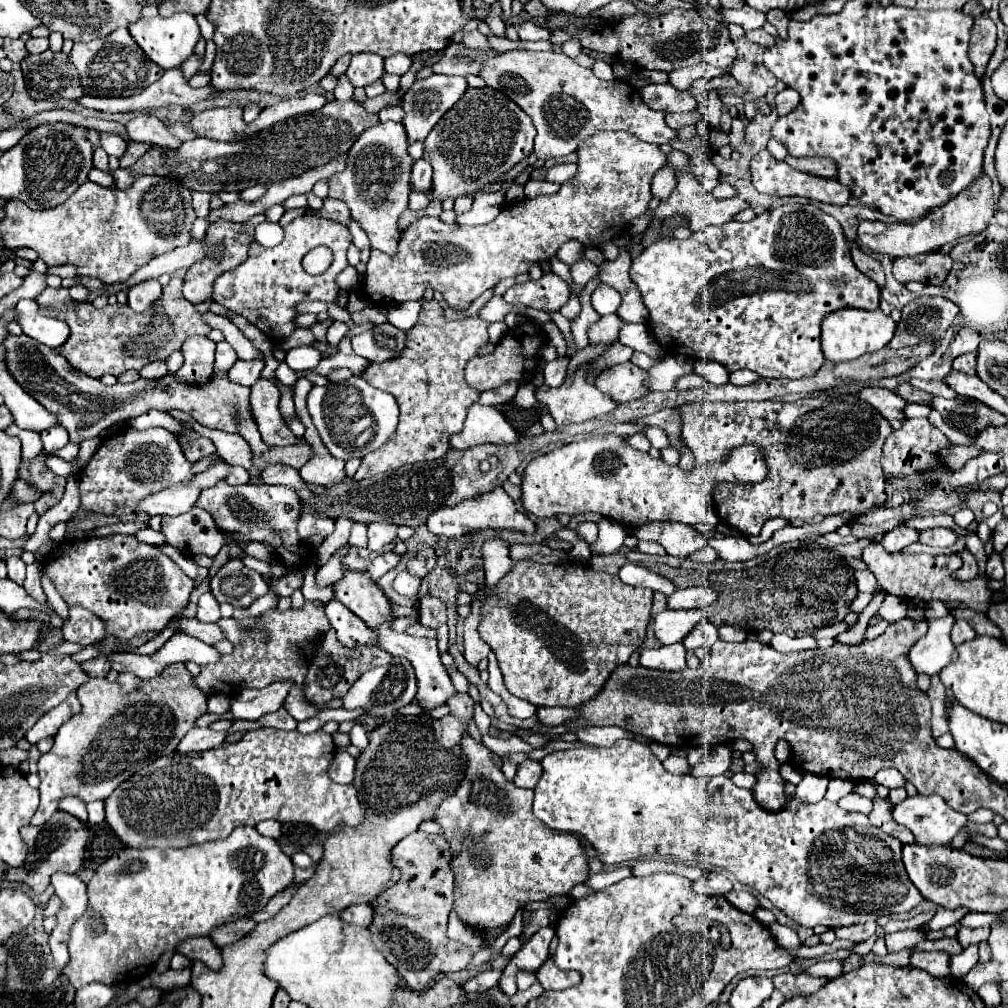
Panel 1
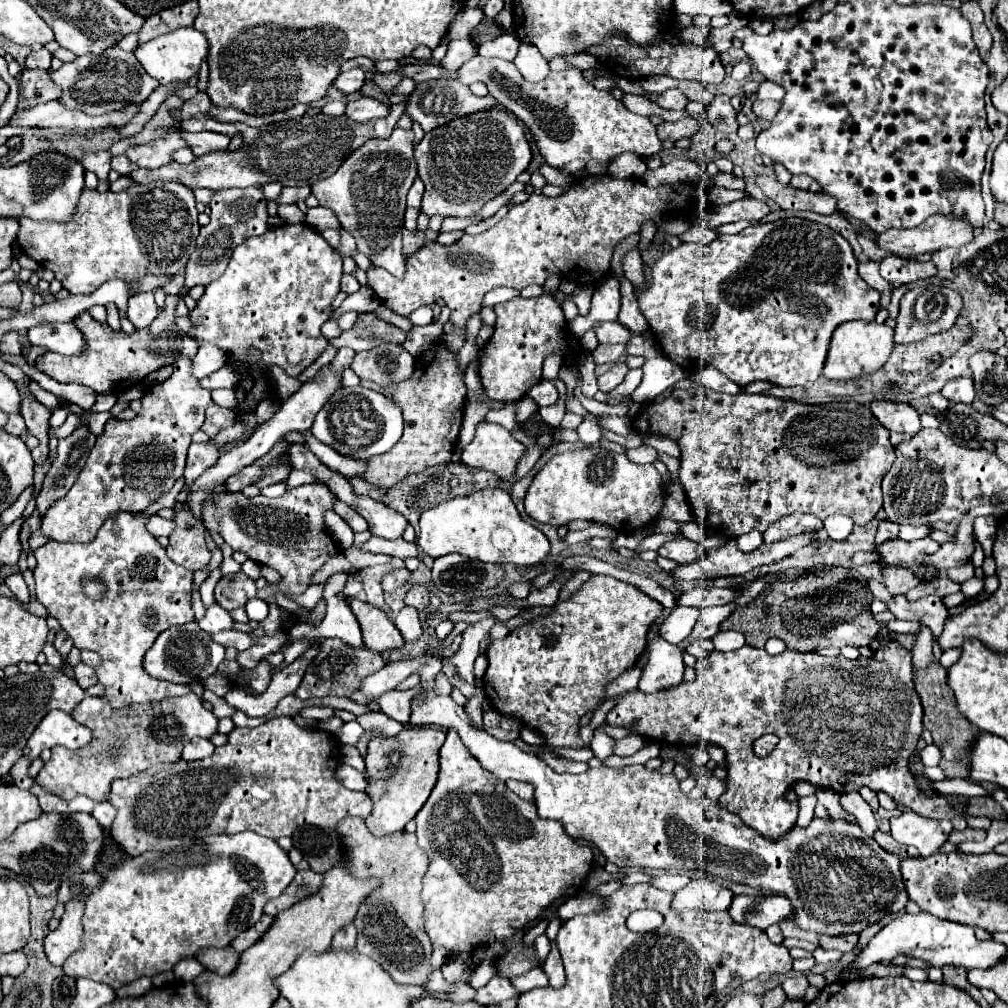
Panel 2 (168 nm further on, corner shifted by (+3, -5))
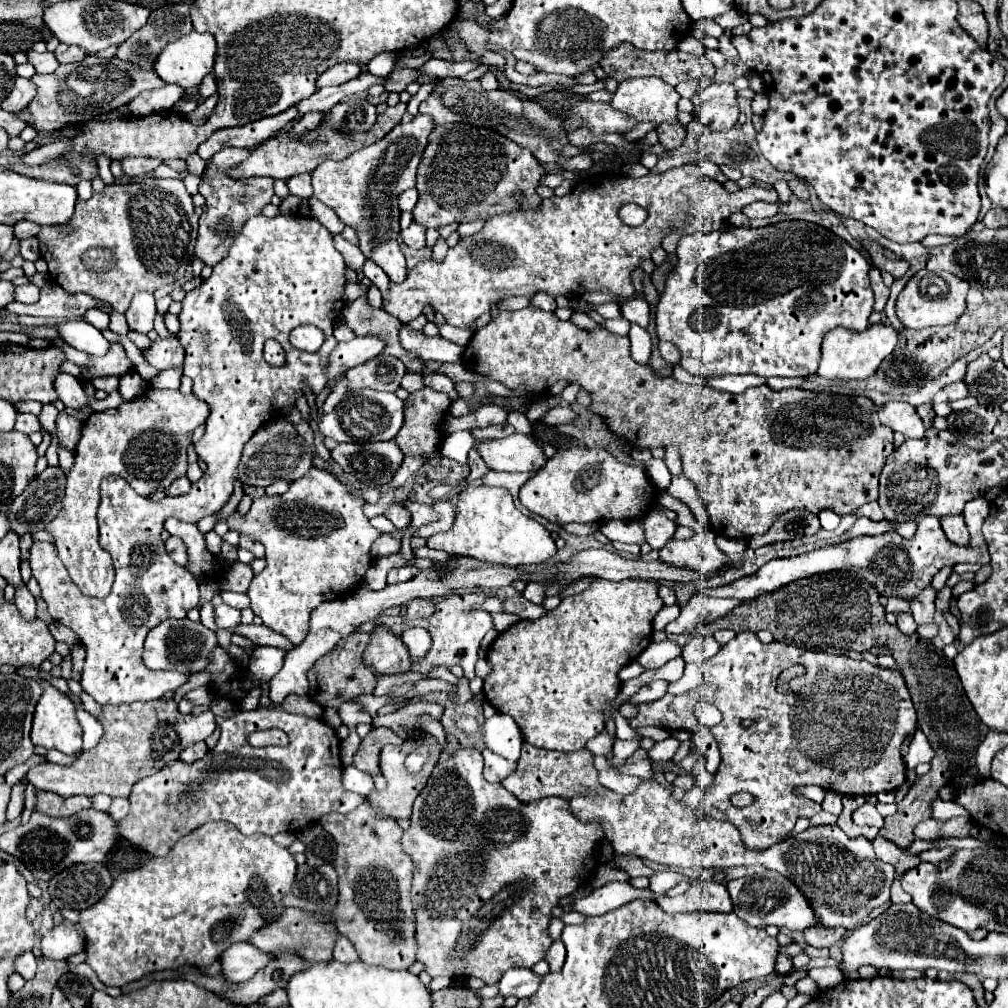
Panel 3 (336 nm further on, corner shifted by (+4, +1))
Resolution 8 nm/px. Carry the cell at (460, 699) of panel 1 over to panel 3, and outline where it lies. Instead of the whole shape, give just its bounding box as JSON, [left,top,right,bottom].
[402,747,604,983]

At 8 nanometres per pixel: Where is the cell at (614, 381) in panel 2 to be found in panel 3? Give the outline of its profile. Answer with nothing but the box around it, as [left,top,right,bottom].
[462,307,894,539]

